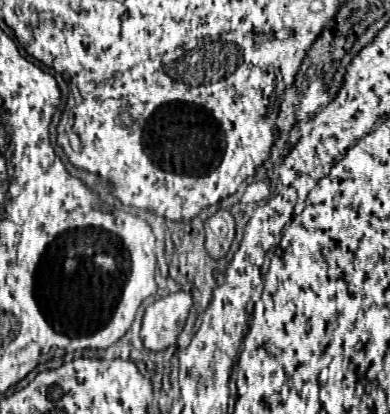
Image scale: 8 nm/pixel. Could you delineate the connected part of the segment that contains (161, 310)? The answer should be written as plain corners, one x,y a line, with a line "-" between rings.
184,291
166,295
148,305
140,331
144,347
150,351
164,351
170,347
176,341
178,333
184,329
190,309
192,297

